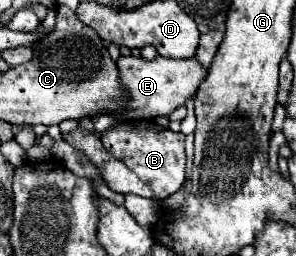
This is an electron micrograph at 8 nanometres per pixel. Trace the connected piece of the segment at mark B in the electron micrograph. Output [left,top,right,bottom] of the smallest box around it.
[101,120,185,200]

